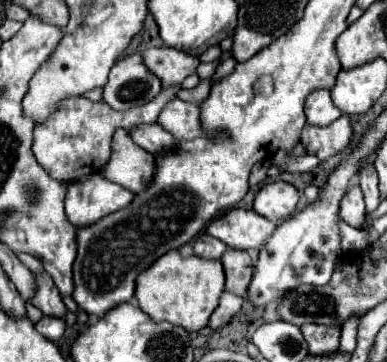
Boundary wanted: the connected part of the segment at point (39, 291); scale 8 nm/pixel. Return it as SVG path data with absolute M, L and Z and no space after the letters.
M48 272L34 274L34 280L36 280L36 292L28 302L34 304L36 308L40 308L42 314L46 314L46 316L64 316L66 306L62 302L58 288L54 286L50 274Z

